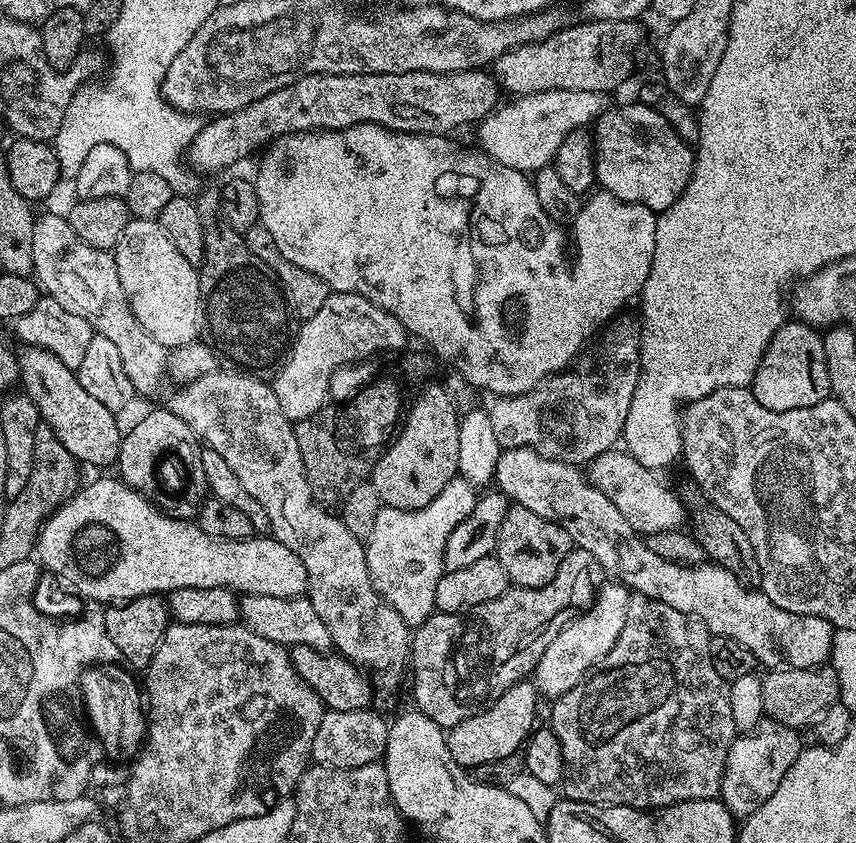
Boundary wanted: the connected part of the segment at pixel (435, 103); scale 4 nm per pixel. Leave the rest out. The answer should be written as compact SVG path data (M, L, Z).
M473 70L471 72L399 72L398 74L382 74L381 72L351 72L350 74L314 74L313 76L300 76L292 80L282 90L274 90L266 94L266 98L258 98L258 102L250 102L250 106L242 106L242 110L234 110L217 115L215 118L201 127L200 133L193 138L187 150L187 157L191 165L197 170L212 170L220 172L227 164L236 164L239 160L247 158L251 152L259 153L261 149L272 143L279 136L285 136L289 132L315 132L317 130L331 130L334 128L349 128L355 124L380 124L384 128L389 128L395 132L430 132L433 134L451 133L451 128L460 128L463 124L475 125L495 110L501 103L502 89L500 83L496 81L495 75L488 70Z

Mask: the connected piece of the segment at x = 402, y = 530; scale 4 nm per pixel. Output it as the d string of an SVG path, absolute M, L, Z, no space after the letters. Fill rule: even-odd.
M451 480L440 491L438 498L414 510L396 510L391 513L382 507L374 528L368 532L364 557L372 588L408 624L416 629L436 611L438 582L445 574L444 551L454 528L466 519L477 502L477 491L467 481Z

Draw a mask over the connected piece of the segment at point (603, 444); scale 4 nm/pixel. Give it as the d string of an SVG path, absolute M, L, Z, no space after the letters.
M621 315L611 326L605 327L599 339L591 345L593 348L592 357L588 360L588 372L558 372L535 388L531 388L529 392L517 396L501 396L491 401L492 408L489 407L486 413L501 449L529 448L546 459L584 466L621 443L626 426L626 414L630 414L630 398L634 398L634 390L640 377L641 322L639 315L623 316Z

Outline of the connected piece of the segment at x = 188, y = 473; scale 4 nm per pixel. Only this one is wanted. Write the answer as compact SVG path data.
M160 406L153 412L148 412L132 429L123 433L120 442L120 452L116 456L116 464L120 472L119 479L129 484L136 492L141 492L147 496L157 508L172 514L177 510L180 500L176 496L167 496L160 489L160 484L156 481L156 467L160 464L160 459L169 452L174 459L180 463L180 468L184 471L184 476L193 484L194 487L200 488L204 484L204 460L200 457L200 448L202 444L199 439L192 433L190 426L178 418L166 406Z

